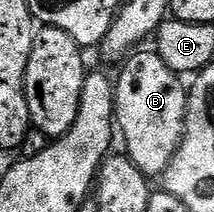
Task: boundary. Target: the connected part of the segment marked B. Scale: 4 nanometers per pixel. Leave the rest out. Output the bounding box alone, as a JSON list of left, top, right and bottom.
[113,48,187,176]

